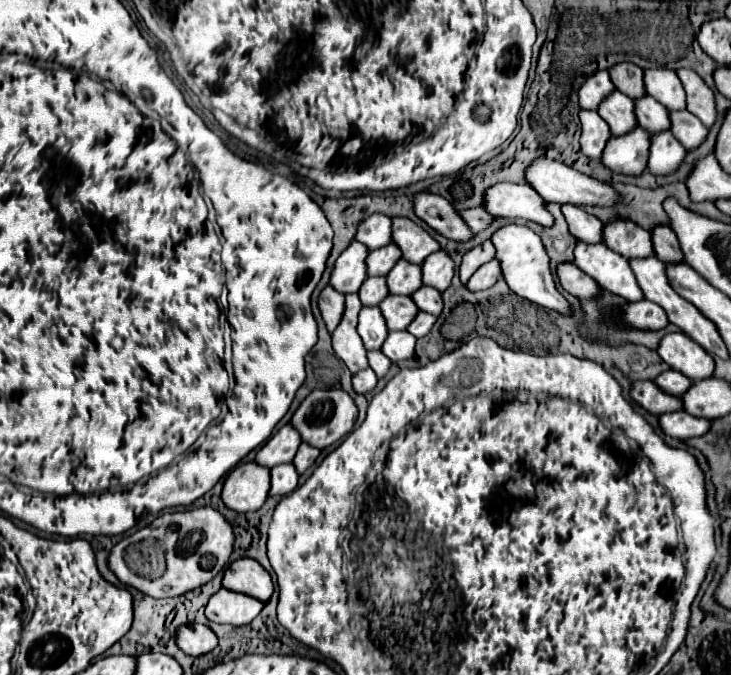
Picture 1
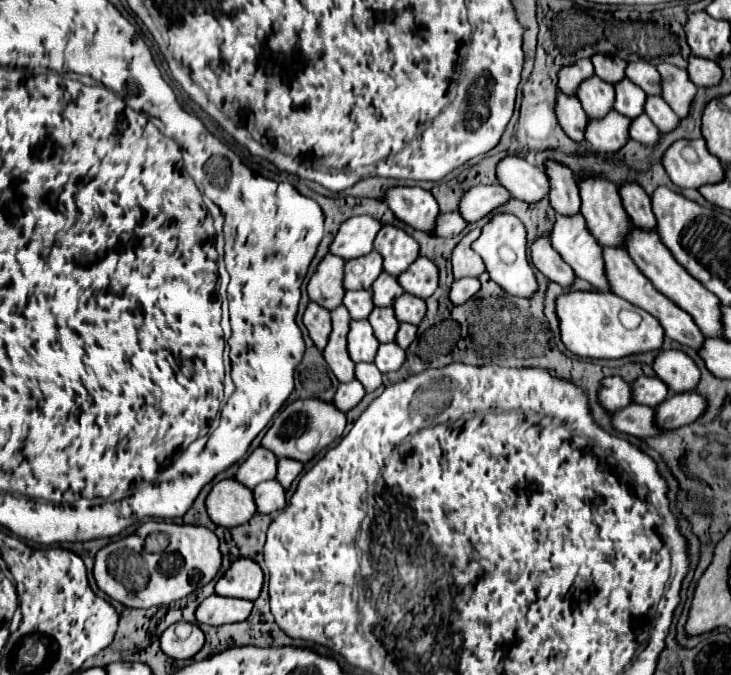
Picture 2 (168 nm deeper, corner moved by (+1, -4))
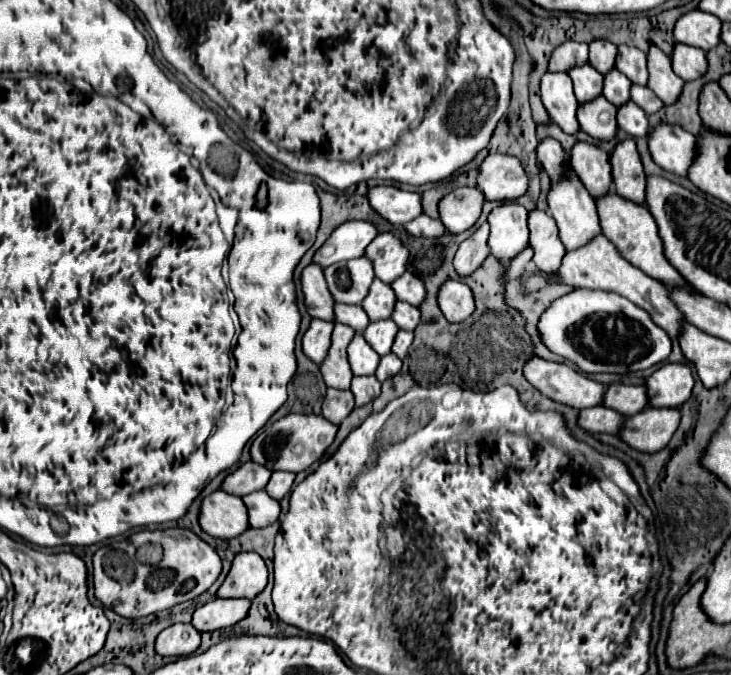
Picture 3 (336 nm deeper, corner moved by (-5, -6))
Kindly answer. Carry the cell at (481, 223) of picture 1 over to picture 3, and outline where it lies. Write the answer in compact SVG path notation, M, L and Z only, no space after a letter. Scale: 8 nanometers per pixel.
M419 215L411 223L407 223L405 229L413 237L439 237L439 235L449 235L449 231L447 231L447 227L443 227L441 219L431 219L429 215Z

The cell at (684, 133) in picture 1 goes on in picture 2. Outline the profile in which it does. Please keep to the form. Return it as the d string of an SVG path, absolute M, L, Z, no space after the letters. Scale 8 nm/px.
M647 95L645 113L649 115L649 119L657 125L661 133L673 131L679 123L679 117L673 113L673 109L669 109L669 105L663 101L661 95Z

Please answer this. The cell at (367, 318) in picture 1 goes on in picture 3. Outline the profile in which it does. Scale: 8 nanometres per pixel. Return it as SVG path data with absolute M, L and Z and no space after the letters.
M357 333L349 343L349 365L353 375L373 375L379 365L379 355L363 339L363 333Z

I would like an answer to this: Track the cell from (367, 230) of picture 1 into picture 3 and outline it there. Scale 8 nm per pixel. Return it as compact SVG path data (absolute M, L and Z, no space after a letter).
M347 221L339 225L325 245L315 253L313 261L327 267L339 261L363 257L371 239L375 239L377 229L367 221Z

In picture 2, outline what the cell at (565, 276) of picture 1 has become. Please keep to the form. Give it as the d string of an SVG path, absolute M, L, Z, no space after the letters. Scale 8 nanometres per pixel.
M547 235L533 239L531 261L549 281L559 283L561 287L569 287L575 279L569 265L565 265L565 261L561 261L561 255L551 247L551 239Z

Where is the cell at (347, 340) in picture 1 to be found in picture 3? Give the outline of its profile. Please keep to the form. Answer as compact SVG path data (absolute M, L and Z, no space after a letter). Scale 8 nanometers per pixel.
M335 323L331 349L321 365L321 373L323 373L327 387L335 387L335 389L349 389L351 387L353 371L347 361L347 345L353 339L353 335L355 335L353 327Z

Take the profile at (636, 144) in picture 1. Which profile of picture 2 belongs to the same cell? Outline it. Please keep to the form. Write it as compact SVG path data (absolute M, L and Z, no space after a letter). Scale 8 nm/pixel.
M609 111L599 119L589 119L585 127L585 141L599 155L611 155L627 143L629 117L623 117L617 111Z

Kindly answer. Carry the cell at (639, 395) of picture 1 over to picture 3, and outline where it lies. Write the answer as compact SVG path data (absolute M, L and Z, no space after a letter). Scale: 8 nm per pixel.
M533 357L527 361L525 377L545 397L557 403L571 405L575 409L601 405L603 391L607 391L607 385L585 377L581 371L575 371L569 365L545 361L541 357Z

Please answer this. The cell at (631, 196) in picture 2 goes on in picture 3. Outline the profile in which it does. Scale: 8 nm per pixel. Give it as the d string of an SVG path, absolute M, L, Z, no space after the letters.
M633 139L621 141L611 155L611 175L615 183L615 193L627 201L645 205L647 177Z

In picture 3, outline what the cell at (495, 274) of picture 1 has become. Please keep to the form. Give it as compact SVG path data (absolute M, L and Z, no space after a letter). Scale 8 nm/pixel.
M447 281L439 291L439 307L451 323L465 321L473 311L473 291L461 281Z

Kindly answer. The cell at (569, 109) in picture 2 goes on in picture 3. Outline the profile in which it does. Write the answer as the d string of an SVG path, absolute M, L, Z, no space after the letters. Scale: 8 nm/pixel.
M545 73L541 79L541 99L553 123L565 133L575 135L581 127L575 119L579 101L573 93L573 83L567 73Z

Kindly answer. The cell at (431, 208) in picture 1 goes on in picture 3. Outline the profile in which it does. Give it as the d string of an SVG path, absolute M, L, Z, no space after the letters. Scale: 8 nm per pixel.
M383 185L383 187L373 187L367 197L371 207L393 225L403 225L423 215L421 195L413 191L403 191L399 187Z

